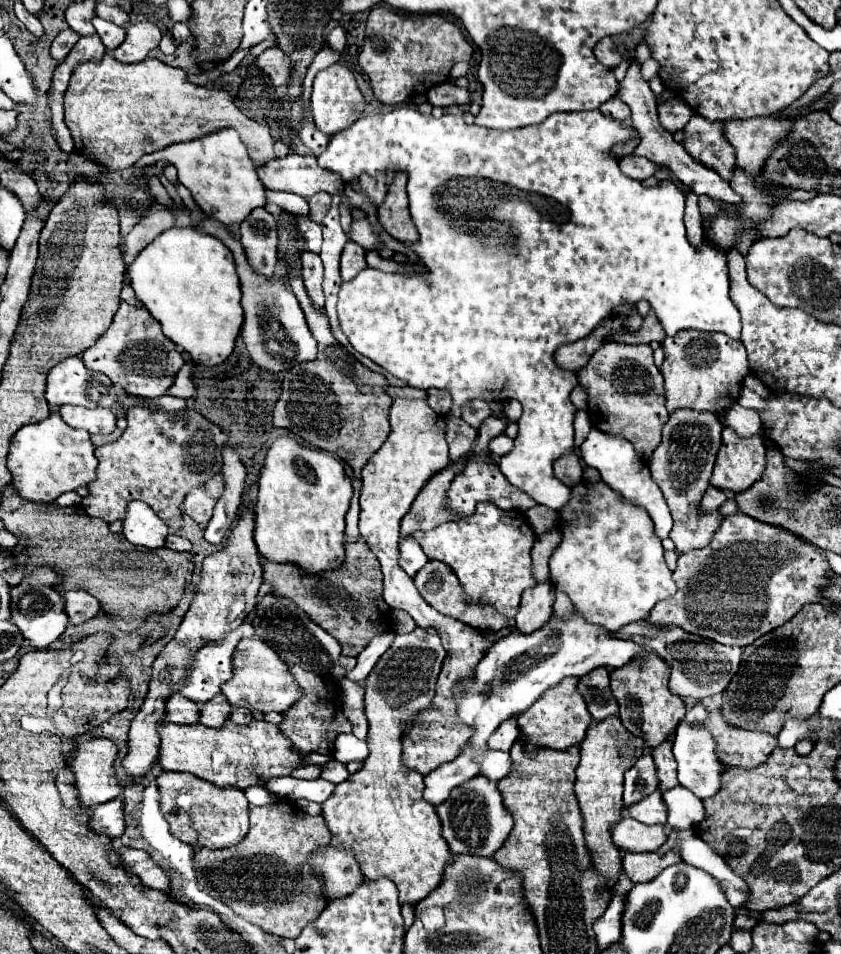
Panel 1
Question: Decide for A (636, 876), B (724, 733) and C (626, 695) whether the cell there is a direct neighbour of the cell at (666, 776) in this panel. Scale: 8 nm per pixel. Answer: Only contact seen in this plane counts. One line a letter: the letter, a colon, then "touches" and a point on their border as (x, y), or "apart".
A: apart
B: apart
C: touches (660, 743)

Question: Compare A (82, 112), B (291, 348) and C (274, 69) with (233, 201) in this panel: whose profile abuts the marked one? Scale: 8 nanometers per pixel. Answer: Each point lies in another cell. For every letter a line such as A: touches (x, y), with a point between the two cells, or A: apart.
A: touches (202, 136)
B: touches (217, 220)
C: apart

